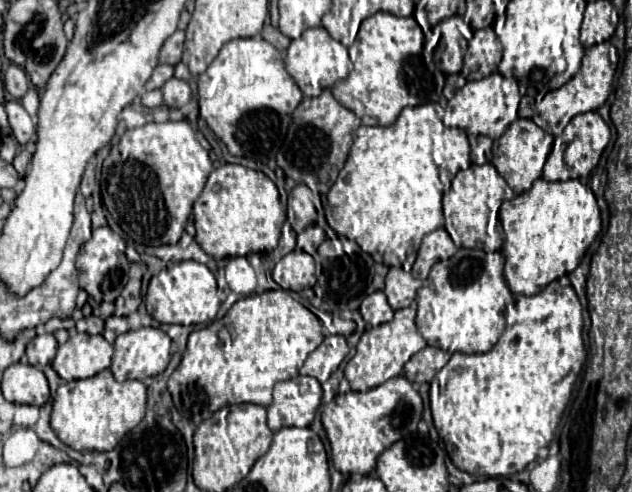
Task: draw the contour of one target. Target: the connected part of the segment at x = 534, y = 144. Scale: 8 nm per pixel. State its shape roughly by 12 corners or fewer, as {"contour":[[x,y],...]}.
{"contour":[[517,118],[493,166],[515,194],[541,178],[553,136]]}

